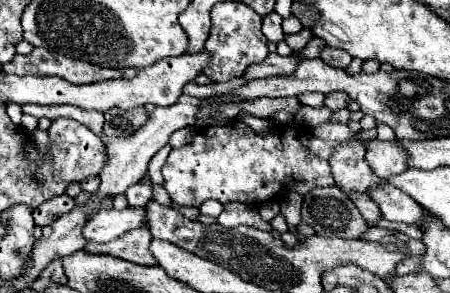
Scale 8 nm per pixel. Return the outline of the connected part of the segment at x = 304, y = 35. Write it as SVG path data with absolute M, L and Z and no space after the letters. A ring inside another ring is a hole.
M303 29L303 31L295 33L295 35L285 35L285 43L287 43L293 51L303 51L303 49L307 47L307 43L311 41L311 37L313 37L313 33L311 33L309 29Z

